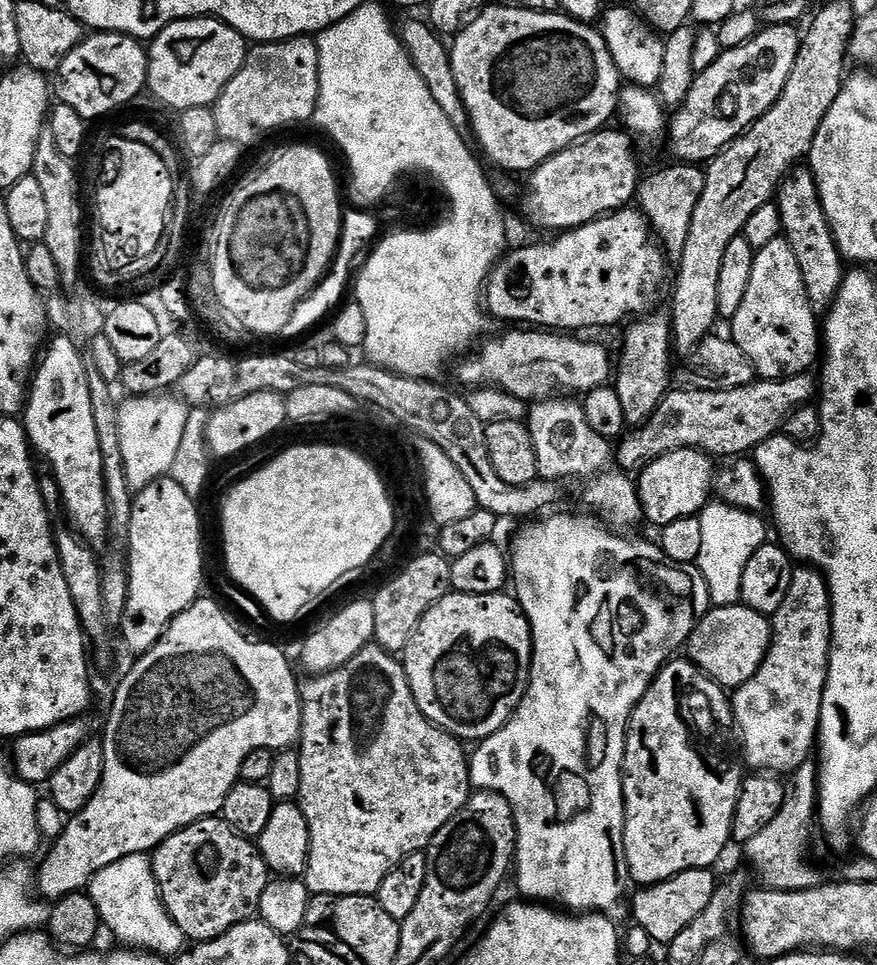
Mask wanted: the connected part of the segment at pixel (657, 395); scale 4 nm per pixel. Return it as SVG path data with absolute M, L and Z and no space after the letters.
M653 311L639 318L633 319L627 325L628 333L624 336L624 345L620 348L620 360L618 356L618 367L614 372L614 387L618 399L622 401L622 414L625 425L639 426L648 423L654 414L656 407L662 402L662 398L668 395L670 385L668 382L672 374L672 360L674 361L674 349L672 346L672 322L667 311Z

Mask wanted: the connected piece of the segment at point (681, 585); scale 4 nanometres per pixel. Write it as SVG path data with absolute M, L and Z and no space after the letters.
M548 516L537 519L535 522L528 522L523 525L524 528L516 536L516 541L512 544L512 552L510 548L510 580L516 589L514 595L520 601L522 610L526 614L526 618L530 622L530 630L532 631L532 673L528 679L528 689L522 698L522 702L516 708L516 713L506 722L506 726L502 726L502 730L498 730L494 734L490 734L486 739L479 741L475 745L476 753L471 753L468 762L468 773L472 779L473 789L483 790L485 792L496 792L500 796L506 798L506 802L510 802L512 807L512 817L516 823L516 855L514 857L514 868L516 872L516 884L520 887L520 892L525 901L528 902L547 902L552 906L559 906L561 909L567 910L572 914L604 914L612 908L620 900L620 895L624 892L624 880L626 884L626 876L622 871L624 868L624 739L628 733L628 720L632 717L632 711L638 706L638 702L646 694L646 690L652 685L652 680L659 674L660 669L677 655L676 652L687 645L690 634L694 630L694 626L707 613L712 604L712 596L708 592L706 586L706 578L702 578L699 567L696 566L681 566L672 563L666 558L666 554L661 550L659 543L648 540L627 540L627 535L617 534L615 531L609 530L599 519L588 516Z

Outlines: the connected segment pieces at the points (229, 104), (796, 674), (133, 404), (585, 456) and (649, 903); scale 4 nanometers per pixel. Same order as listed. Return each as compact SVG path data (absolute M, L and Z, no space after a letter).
M312 36L257 43L242 70L230 78L216 99L214 111L220 139L247 146L275 128L311 121L316 115L319 89L318 46Z
M811 566L793 567L790 590L786 590L786 599L770 619L772 645L768 647L762 666L758 666L758 674L731 693L732 718L735 727L740 727L744 760L752 767L749 769L760 774L792 774L813 755L820 730L822 694L828 677L828 651L832 648L832 599L824 575Z
M176 394L133 396L125 401L125 404L121 403L118 408L118 434L122 442L122 462L126 466L129 486L133 490L139 490L171 473L190 408Z
M553 398L551 400L537 400L527 409L526 423L528 433L534 442L534 454L536 455L536 471L541 480L572 480L575 476L592 476L595 472L600 472L608 463L613 463L613 445L604 436L594 434L590 430L590 424L586 422L583 403L576 404L572 398Z
M695 868L686 870L674 878L670 878L661 884L649 884L641 887L640 892L632 900L632 916L634 924L646 930L646 934L657 945L667 946L671 944L706 906L710 906L710 898L714 898L718 876L715 876L712 868Z

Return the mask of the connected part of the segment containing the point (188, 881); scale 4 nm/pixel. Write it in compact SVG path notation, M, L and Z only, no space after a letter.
M223 818L199 820L181 832L166 837L151 853L150 859L160 898L178 930L182 930L189 941L203 942L218 938L226 934L226 930L253 919L260 911L262 890L266 890L270 879L269 868L259 847L249 837L239 836Z

